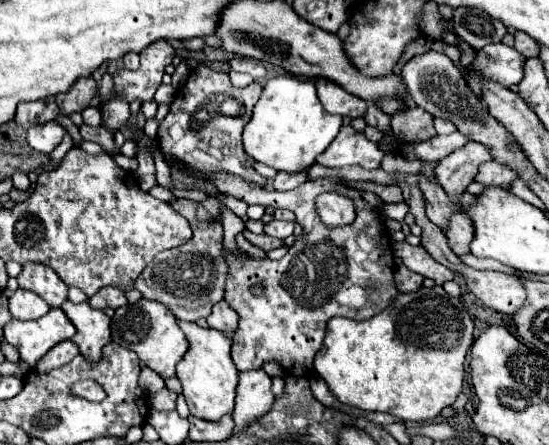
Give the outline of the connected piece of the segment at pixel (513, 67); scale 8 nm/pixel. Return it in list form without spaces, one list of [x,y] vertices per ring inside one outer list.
[[[489,44],[477,50],[473,72],[463,72],[471,90],[481,96],[481,80],[495,80],[507,88],[519,84],[523,78],[525,58],[505,44]]]

